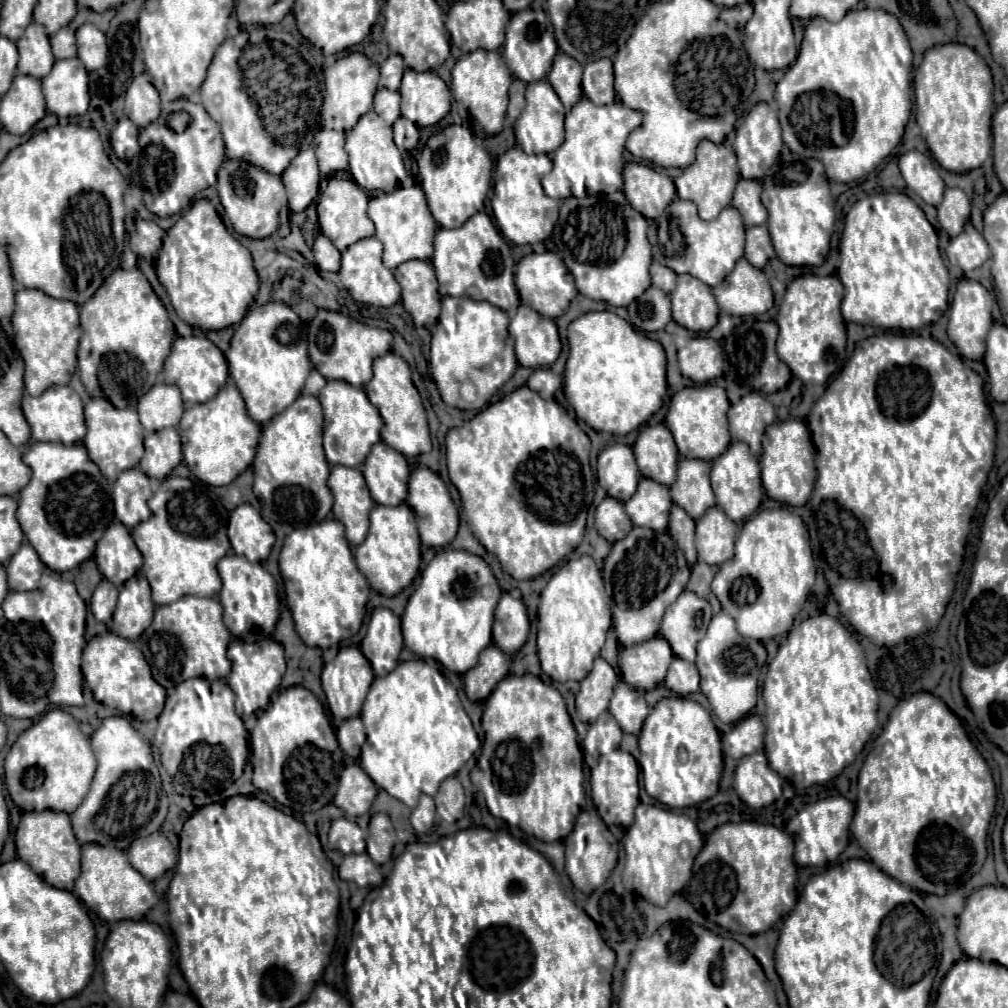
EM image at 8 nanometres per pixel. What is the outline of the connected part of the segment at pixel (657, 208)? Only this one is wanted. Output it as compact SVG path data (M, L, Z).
M628 163L624 167L624 193L638 213L646 219L656 219L676 197L676 187L668 175L642 163Z

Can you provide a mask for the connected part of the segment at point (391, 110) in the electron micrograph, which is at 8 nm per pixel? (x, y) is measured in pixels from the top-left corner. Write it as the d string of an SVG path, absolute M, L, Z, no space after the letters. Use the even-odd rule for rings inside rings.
M378 89L378 91L376 91L376 97L374 97L374 111L376 111L388 125L392 125L392 123L400 117L400 93L398 93L398 91L390 93L390 89Z

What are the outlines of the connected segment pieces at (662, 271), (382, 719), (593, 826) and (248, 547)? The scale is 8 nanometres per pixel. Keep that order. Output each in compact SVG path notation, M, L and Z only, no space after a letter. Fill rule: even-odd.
M652 263L650 267L650 275L652 275L652 285L658 285L658 289L670 293L676 287L676 273L664 265Z
M425 660L401 661L392 673L378 677L368 691L360 717L367 735L358 759L360 766L380 789L408 807L418 803L420 793L432 797L440 783L454 775L480 747L457 690Z
M582 811L576 819L570 837L564 839L565 871L572 885L582 893L592 893L594 889L598 889L608 879L610 871L616 865L618 855L617 850L613 847L617 845L612 846L608 833L602 834L602 831L607 830L605 826L606 824L597 814Z
M248 503L232 511L228 521L228 537L234 553L246 557L250 563L264 561L274 545L272 527Z

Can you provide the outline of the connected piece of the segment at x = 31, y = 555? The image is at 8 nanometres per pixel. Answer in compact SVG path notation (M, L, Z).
M24 541L18 553L6 563L6 571L12 591L34 591L40 587L40 575L44 571L44 565L38 553L34 553L34 547Z

